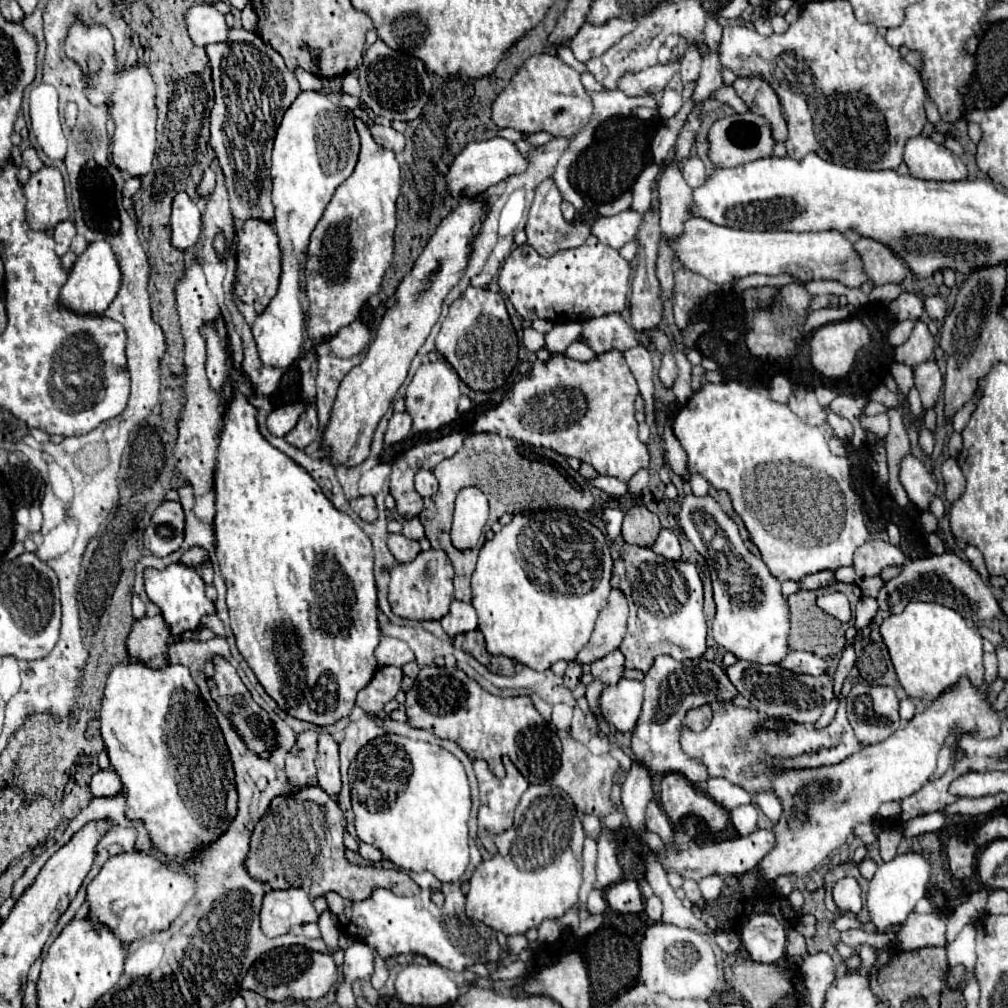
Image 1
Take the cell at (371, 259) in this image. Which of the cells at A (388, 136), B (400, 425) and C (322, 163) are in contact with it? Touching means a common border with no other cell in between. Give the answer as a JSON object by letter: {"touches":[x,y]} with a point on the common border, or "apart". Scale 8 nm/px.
{"A":{"touches":[379,143]},"B":"apart","C":{"touches":[317,223]}}

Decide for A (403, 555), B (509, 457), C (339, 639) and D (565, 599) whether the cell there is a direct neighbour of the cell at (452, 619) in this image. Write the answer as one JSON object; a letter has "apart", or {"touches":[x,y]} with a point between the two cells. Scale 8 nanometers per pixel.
{"A":"apart","B":{"touches":[461,600]},"C":"apart","D":{"touches":[476,614]}}

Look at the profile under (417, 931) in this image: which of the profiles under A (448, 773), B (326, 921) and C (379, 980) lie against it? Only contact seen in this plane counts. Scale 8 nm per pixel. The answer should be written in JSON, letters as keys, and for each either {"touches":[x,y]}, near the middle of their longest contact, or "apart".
{"A":{"touches":[425,871]},"B":{"touches":[337,919]},"C":{"touches":[381,956]}}

